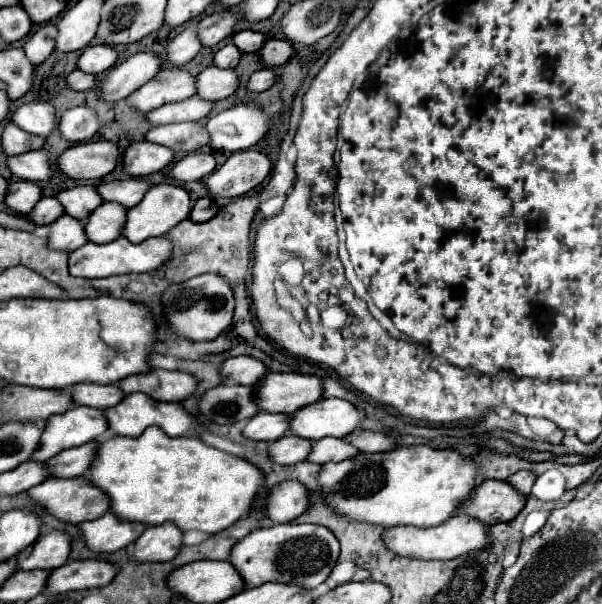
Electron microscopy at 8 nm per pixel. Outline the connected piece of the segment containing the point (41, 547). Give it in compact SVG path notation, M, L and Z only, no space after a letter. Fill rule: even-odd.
M53 530L49 534L41 534L31 548L19 552L17 566L21 570L41 568L51 572L69 560L69 552L71 552L69 538L63 532Z

